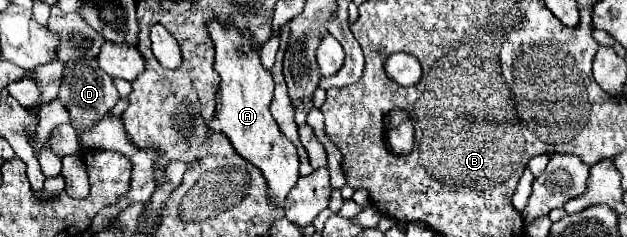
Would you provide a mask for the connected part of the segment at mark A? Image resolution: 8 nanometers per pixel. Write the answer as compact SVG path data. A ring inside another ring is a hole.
M213 18L207 24L207 32L217 52L215 72L221 76L221 84L215 96L215 114L207 122L207 136L211 138L213 134L225 134L239 156L261 168L263 176L269 182L271 202L283 207L289 190L299 178L299 156L295 146L281 134L277 122L269 112L275 82L271 72L261 64L261 46L255 44L251 36L239 30L233 22L221 24Z

